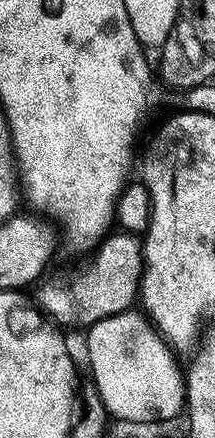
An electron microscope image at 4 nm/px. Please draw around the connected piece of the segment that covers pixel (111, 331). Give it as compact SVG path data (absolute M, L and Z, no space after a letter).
M133 313L112 314L88 327L89 366L97 385L96 397L105 405L106 415L114 414L125 422L173 418L186 405L182 367L177 367L174 351L149 318Z

